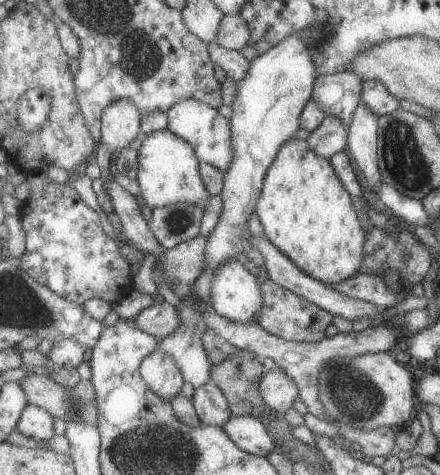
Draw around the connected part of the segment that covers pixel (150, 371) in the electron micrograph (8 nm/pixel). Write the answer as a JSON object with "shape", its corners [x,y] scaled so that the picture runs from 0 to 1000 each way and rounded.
{"shape":[[[355,735],[330,760],[318,777],[320,792],[348,827],[375,842],[393,842],[407,834],[420,808],[416,783],[393,758],[391,745],[375,745],[370,737]]]}

